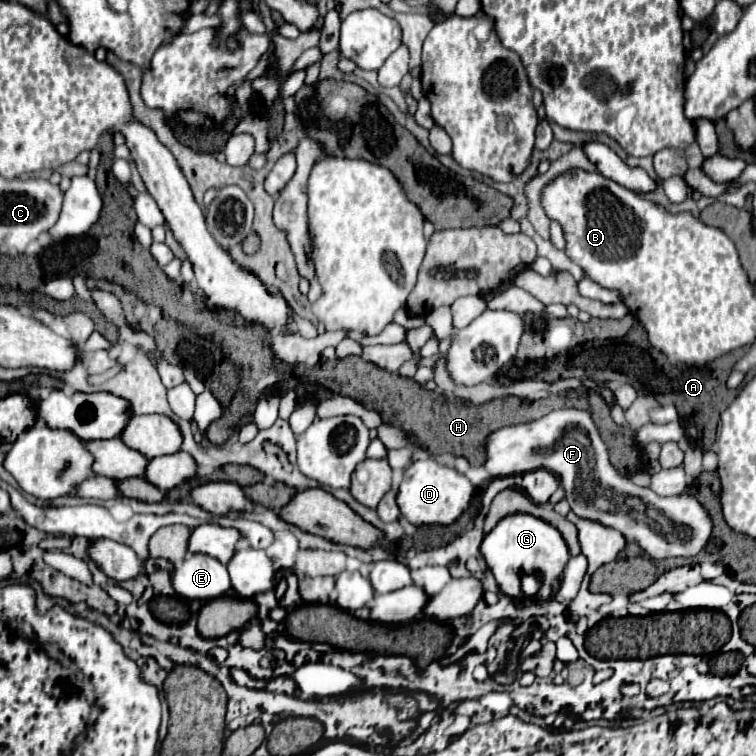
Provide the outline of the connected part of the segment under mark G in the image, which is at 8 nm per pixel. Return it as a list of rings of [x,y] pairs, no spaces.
[[[516,513],[516,515],[508,515],[506,519],[502,519],[498,523],[498,527],[494,527],[494,531],[490,531],[480,547],[488,569],[492,571],[498,587],[502,593],[506,593],[510,597],[510,591],[520,591],[518,579],[520,573],[538,567],[542,569],[542,589],[538,593],[538,601],[546,603],[552,601],[560,589],[560,581],[562,581],[562,573],[564,567],[570,559],[568,555],[568,545],[562,539],[560,531],[556,527],[552,527],[550,523],[534,517],[534,515],[526,515],[526,513]]]

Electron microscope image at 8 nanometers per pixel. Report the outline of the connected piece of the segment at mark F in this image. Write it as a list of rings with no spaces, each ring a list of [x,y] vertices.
[[[560,409],[532,423],[498,429],[488,437],[488,461],[484,467],[492,477],[536,469],[554,473],[564,479],[566,501],[578,517],[618,529],[626,539],[634,539],[652,559],[692,557],[710,539],[712,521],[696,497],[660,497],[650,487],[638,487],[618,473],[588,411]]]

